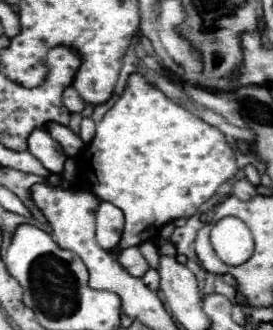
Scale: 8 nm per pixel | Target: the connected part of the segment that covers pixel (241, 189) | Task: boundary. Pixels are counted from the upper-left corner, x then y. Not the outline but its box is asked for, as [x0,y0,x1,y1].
[232,179,256,201]

